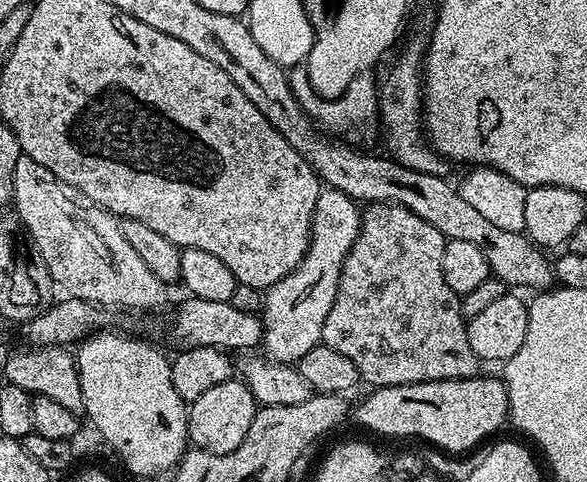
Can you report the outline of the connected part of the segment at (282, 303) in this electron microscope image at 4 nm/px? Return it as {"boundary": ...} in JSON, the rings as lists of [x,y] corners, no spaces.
{"boundary":[[[325,187],[315,201],[315,213],[309,230],[309,248],[291,273],[264,292],[261,317],[261,342],[264,354],[275,363],[296,364],[303,353],[311,353],[321,343],[323,321],[335,305],[335,293],[339,289],[339,277],[351,245],[361,228],[362,208],[351,197],[339,193],[339,189]]]}

